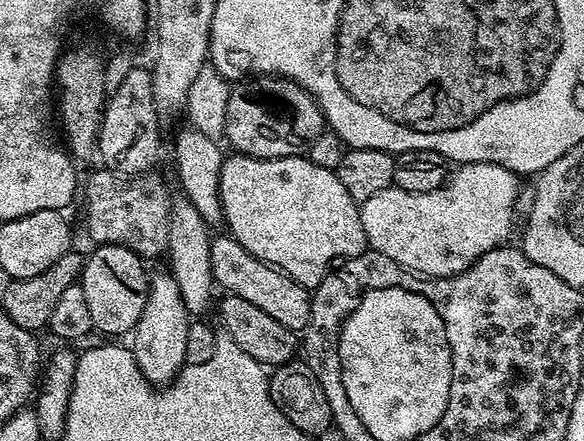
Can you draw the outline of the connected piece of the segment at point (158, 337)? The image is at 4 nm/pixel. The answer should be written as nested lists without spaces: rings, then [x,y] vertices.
[[[164,271],[148,282],[146,307],[142,307],[142,319],[133,327],[130,334],[130,348],[138,367],[151,385],[163,387],[173,381],[186,364],[186,331],[190,315],[186,303],[182,301],[182,291],[172,277]]]

